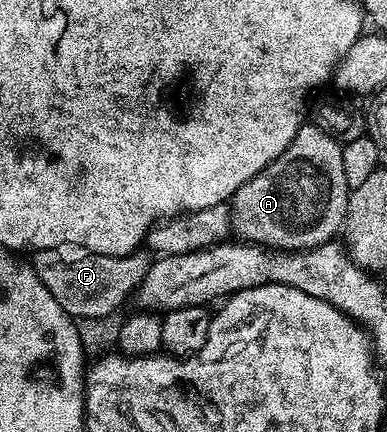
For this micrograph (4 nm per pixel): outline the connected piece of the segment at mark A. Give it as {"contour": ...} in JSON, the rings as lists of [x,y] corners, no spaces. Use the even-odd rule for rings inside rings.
{"contour":[[[311,122],[301,124],[298,134],[294,134],[294,142],[290,142],[290,146],[286,146],[286,150],[278,154],[278,158],[271,160],[262,171],[254,174],[254,178],[250,178],[232,195],[232,232],[245,242],[262,244],[266,248],[285,252],[301,252],[304,248],[335,241],[344,226],[350,191],[342,154],[341,141],[326,134],[326,130],[318,130],[318,126]]]}

